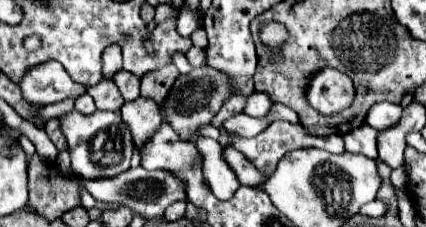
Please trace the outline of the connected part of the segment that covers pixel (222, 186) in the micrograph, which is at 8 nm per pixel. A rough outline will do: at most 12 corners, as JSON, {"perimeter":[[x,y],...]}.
{"perimeter":[[199,138],[203,178],[219,200],[227,200],[241,186],[223,162],[221,144]]}

